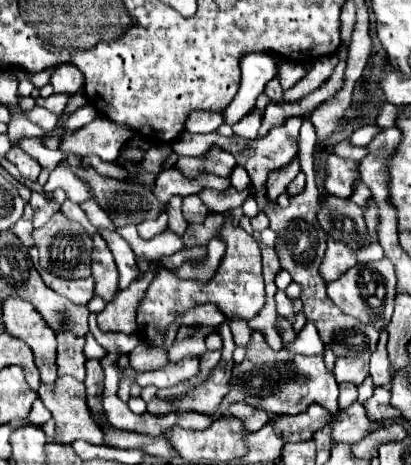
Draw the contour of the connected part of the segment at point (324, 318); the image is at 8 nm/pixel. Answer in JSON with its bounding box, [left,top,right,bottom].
[266,119,378,359]

